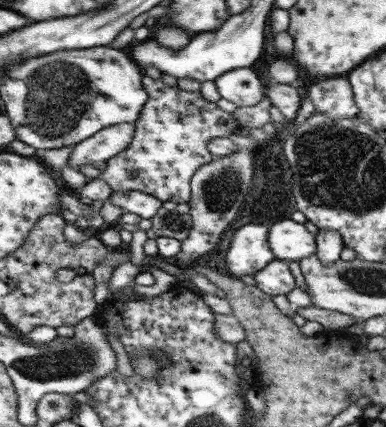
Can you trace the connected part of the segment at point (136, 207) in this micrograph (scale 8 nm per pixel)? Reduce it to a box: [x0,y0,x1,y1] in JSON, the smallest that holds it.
[107,190,161,219]

